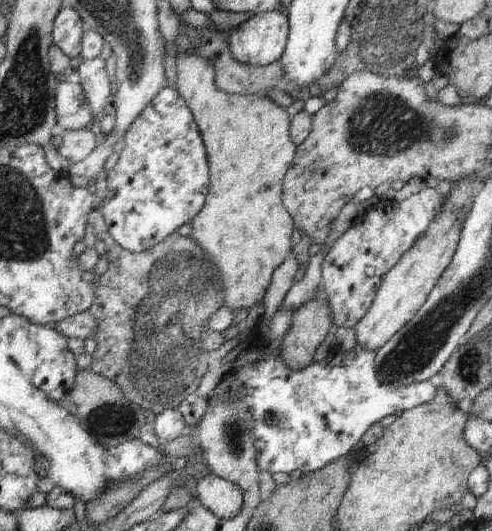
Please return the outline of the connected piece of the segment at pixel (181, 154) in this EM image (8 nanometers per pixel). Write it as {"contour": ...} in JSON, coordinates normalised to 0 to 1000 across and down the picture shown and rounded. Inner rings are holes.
{"contour":[[[346,160],[335,162],[278,218],[254,252],[254,279],[222,331],[215,333],[217,373],[197,390],[224,444],[250,469],[289,475],[307,469],[384,420],[413,394],[423,369],[427,322],[419,277],[396,222],[376,188]]]}

